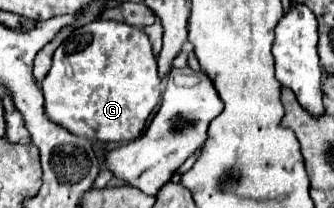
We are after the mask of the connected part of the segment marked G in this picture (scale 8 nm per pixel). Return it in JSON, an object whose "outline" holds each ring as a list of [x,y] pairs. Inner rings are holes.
{"outline":[[[98,19],[74,31],[56,49],[52,57],[52,69],[42,81],[42,91],[46,101],[46,115],[54,123],[62,125],[64,129],[72,131],[78,137],[128,143],[140,135],[148,115],[158,105],[160,101],[158,85],[160,85],[158,65],[156,65],[156,57],[152,53],[148,35],[142,29],[130,27],[126,23]]]}

